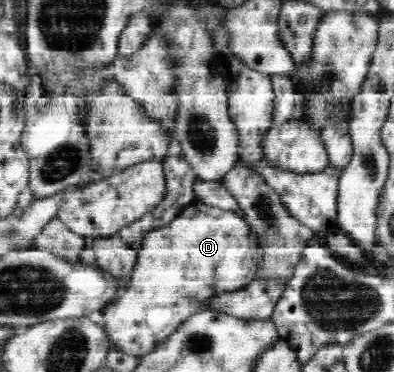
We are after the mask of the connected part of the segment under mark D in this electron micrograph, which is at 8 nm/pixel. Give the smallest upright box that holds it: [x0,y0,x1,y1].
[101,199,261,355]

